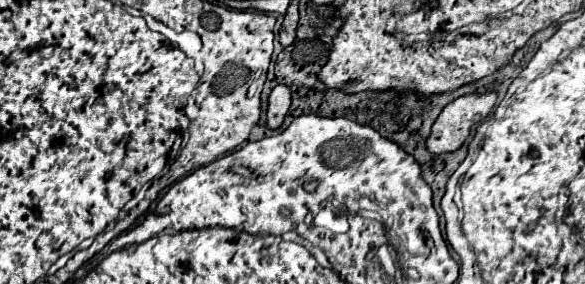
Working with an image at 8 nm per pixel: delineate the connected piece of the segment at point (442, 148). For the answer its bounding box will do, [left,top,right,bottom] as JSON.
[427,89,497,155]

